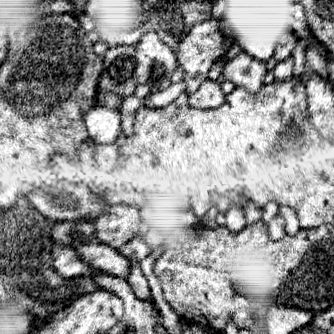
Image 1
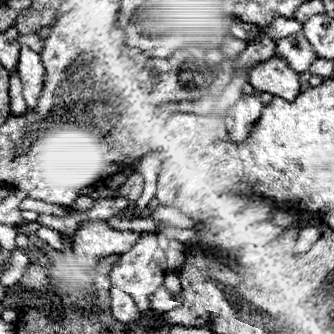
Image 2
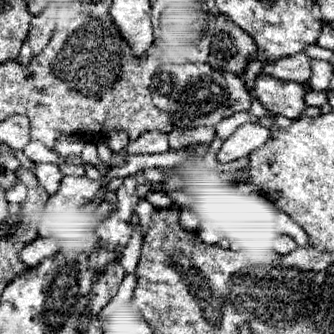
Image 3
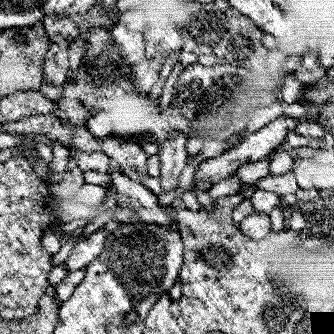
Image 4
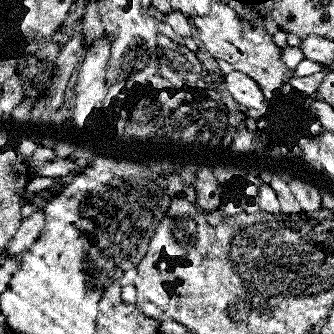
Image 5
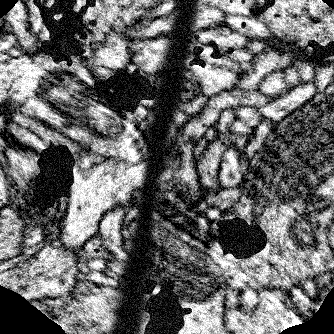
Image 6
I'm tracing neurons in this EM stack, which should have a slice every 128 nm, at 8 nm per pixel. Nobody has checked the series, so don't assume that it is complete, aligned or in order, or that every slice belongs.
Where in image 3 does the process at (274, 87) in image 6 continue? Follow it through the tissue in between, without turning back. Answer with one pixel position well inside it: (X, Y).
(282, 244)

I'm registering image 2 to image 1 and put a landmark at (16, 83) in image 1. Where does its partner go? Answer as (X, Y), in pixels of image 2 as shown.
(69, 115)

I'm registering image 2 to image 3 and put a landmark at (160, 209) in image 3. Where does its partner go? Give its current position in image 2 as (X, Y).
(176, 232)

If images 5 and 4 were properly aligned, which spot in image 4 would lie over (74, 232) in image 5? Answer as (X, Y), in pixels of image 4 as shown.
(109, 270)

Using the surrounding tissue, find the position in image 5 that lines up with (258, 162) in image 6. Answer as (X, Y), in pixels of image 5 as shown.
(253, 229)

